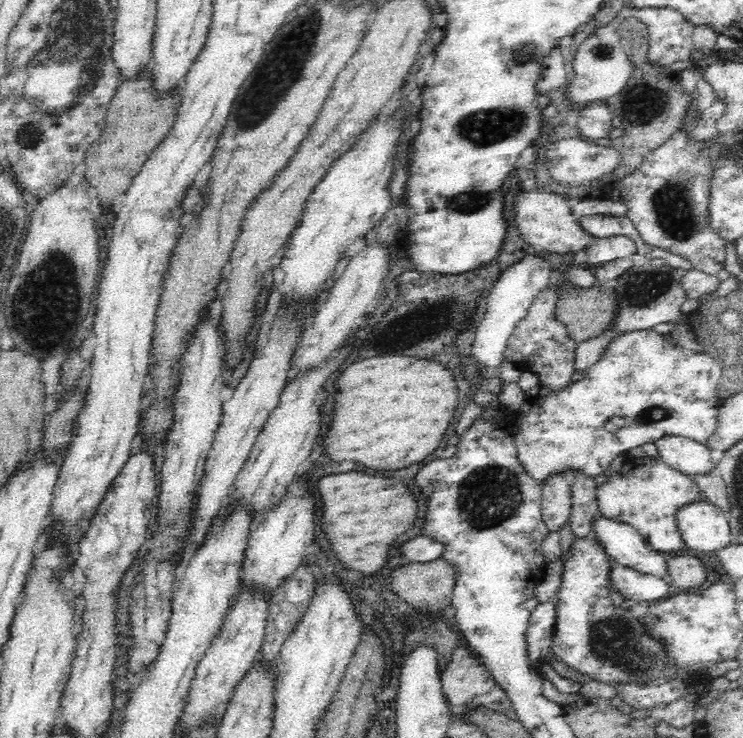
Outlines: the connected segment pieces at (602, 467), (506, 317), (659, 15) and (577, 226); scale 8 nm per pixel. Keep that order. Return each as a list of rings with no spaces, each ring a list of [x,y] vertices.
[[[653,328],[626,332],[610,342],[606,354],[584,372],[582,380],[556,391],[540,381],[524,393],[524,402],[516,411],[517,428],[512,432],[519,463],[542,485],[550,476],[568,472],[584,475],[587,479],[596,478],[603,475],[610,462],[620,454],[646,442],[654,443],[664,436],[686,437],[706,443],[717,427],[722,402],[717,395],[720,378],[719,359],[678,346],[670,333],[662,335]]]
[[[525,257],[522,262],[502,274],[498,283],[492,286],[487,298],[483,319],[475,329],[475,340],[468,360],[482,364],[482,366],[497,367],[502,364],[506,343],[515,324],[528,312],[532,300],[541,288],[548,285],[554,278],[550,262],[540,257]]]
[[[653,6],[650,8],[624,8],[616,20],[612,20],[608,26],[616,26],[616,31],[618,26],[626,20],[626,18],[636,18],[640,20],[642,24],[646,24],[648,28],[648,41],[650,41],[650,48],[648,48],[648,56],[650,60],[653,60],[655,64],[658,64],[659,67],[669,68],[674,62],[680,62],[680,60],[685,60],[689,62],[692,59],[692,52],[695,51],[695,42],[693,39],[693,28],[695,24],[690,23],[688,19],[684,18],[684,15],[678,10],[672,8],[664,8],[660,6]]]
[[[526,192],[516,198],[516,208],[511,222],[518,228],[521,236],[536,251],[552,252],[552,254],[570,254],[581,257],[597,244],[598,238],[591,236],[584,230],[580,221],[574,217],[573,208],[570,208],[569,198],[549,192]]]

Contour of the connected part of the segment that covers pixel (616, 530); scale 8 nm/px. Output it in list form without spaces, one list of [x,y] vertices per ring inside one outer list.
[[[598,516],[592,534],[601,540],[611,560],[638,572],[670,581],[668,559],[664,558],[664,553],[652,550],[644,537],[630,524]]]

